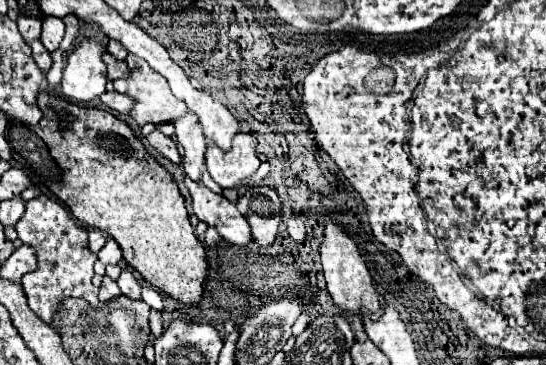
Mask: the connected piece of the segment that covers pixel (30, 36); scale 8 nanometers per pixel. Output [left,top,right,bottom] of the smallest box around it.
[16,16,40,44]

